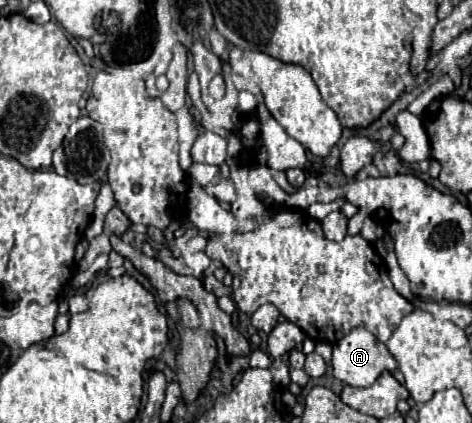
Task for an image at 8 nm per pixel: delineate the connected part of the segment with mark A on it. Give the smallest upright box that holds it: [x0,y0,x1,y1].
[333,328,397,388]

